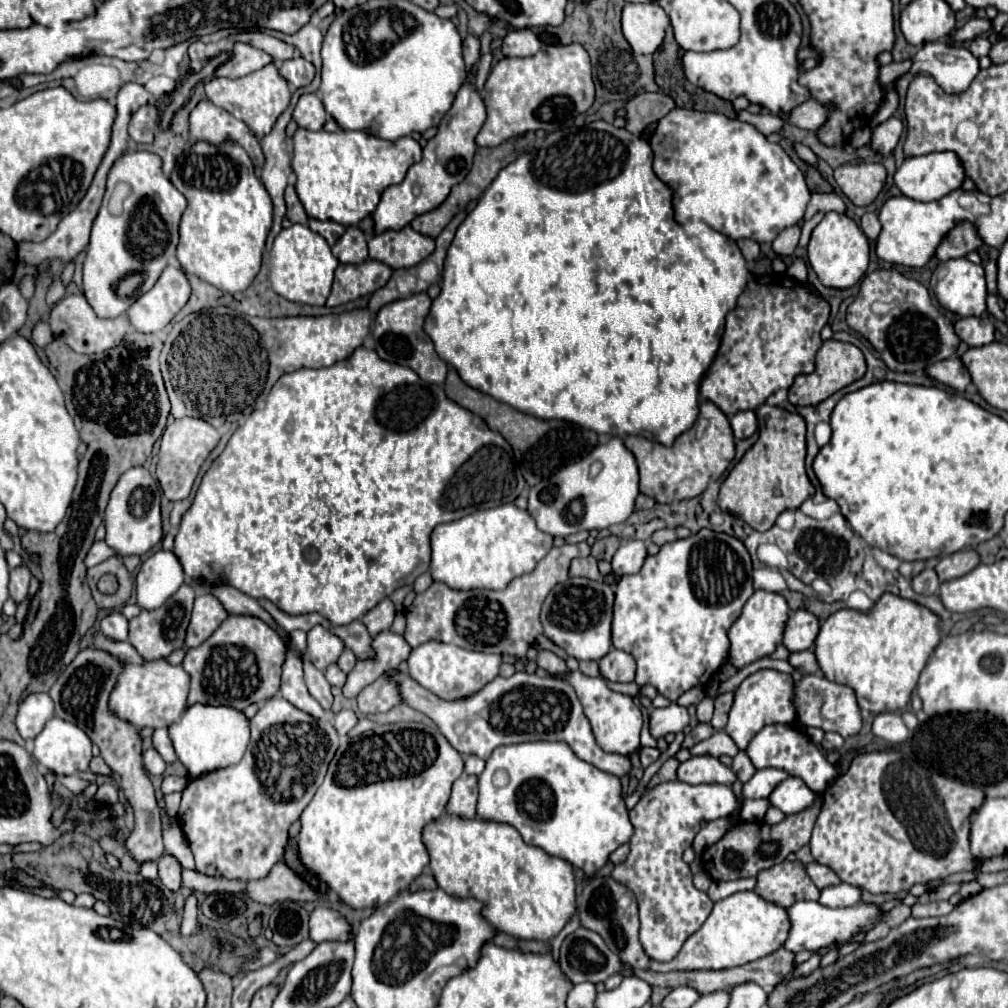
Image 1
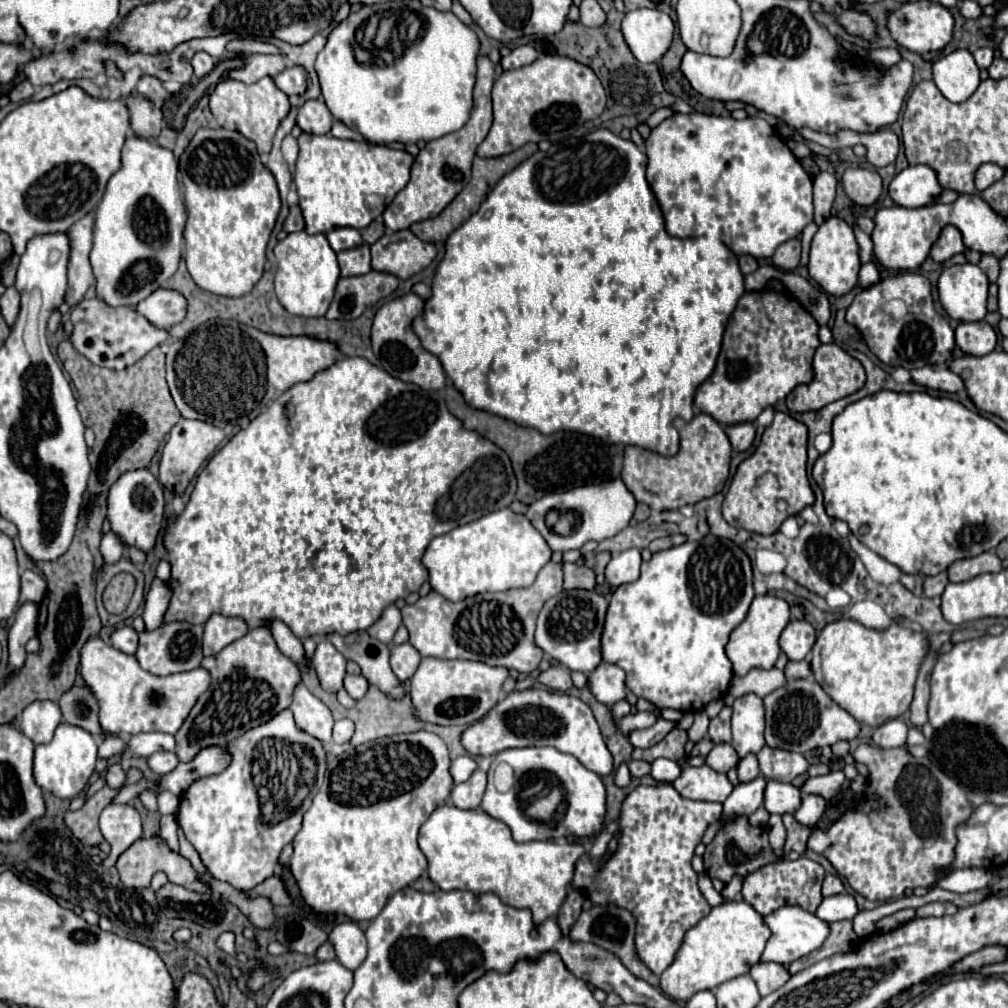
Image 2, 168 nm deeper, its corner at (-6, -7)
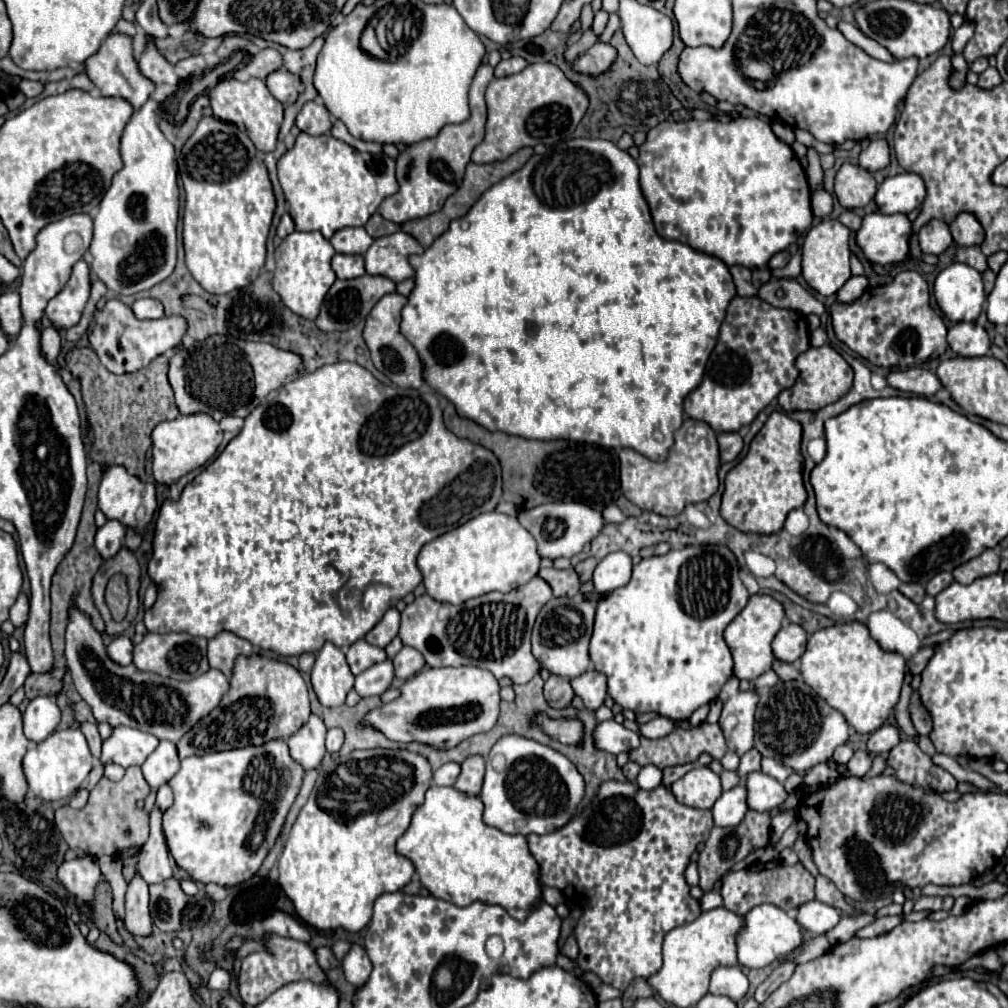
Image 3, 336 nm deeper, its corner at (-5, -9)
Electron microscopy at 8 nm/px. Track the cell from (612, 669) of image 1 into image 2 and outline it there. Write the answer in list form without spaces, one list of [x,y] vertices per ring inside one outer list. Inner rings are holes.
[[[602,662],[602,664],[598,664],[598,668],[594,672],[588,674],[588,690],[598,702],[612,706],[614,702],[624,700],[624,696],[626,696],[624,678],[626,678],[626,674],[622,668]]]

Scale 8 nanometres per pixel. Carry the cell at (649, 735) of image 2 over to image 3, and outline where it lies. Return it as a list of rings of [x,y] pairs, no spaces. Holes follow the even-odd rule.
[[[607,720],[599,722],[599,726],[595,728],[595,744],[597,748],[611,754],[631,752],[633,748],[639,746],[639,734],[615,720]]]

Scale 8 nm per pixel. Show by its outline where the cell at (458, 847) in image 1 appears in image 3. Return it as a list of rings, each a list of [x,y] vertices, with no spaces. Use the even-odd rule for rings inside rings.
[[[431,786],[427,790],[425,802],[415,810],[409,830],[397,840],[397,852],[415,864],[421,884],[433,896],[457,906],[469,906],[473,902],[499,904],[513,914],[513,918],[523,918],[543,900],[543,884],[539,880],[541,866],[531,856],[527,838],[487,826],[483,822],[483,802],[479,798],[469,798],[451,786]]]

